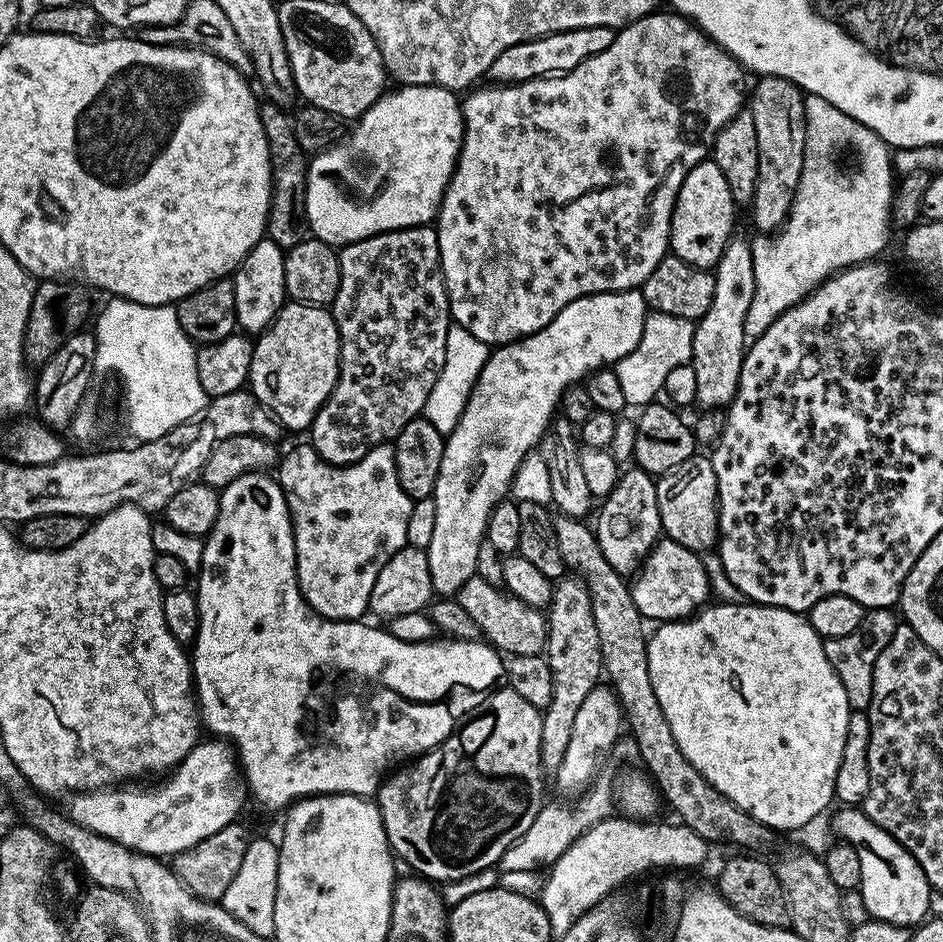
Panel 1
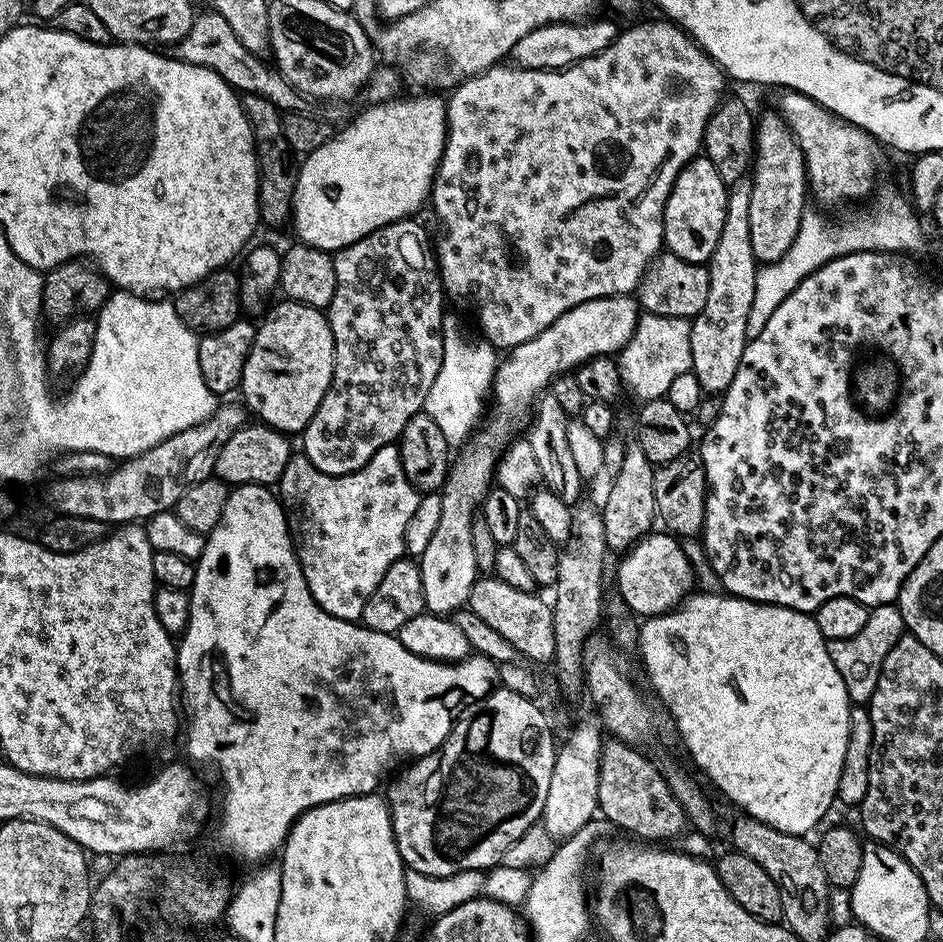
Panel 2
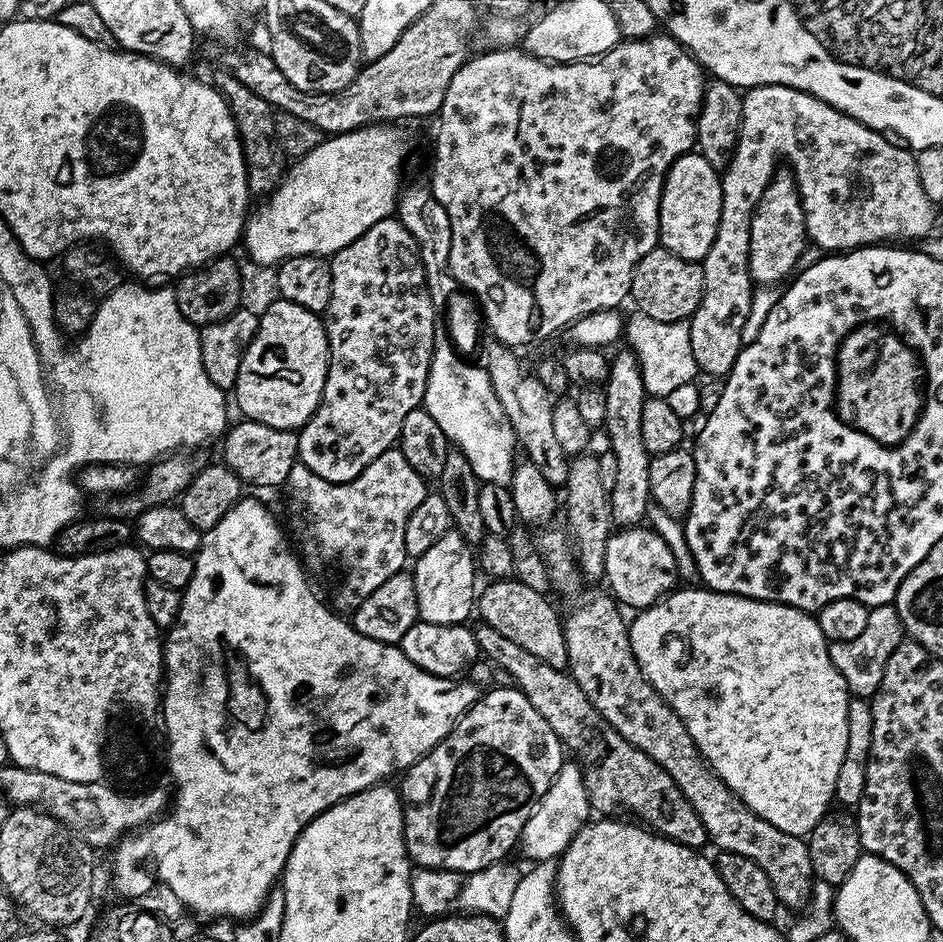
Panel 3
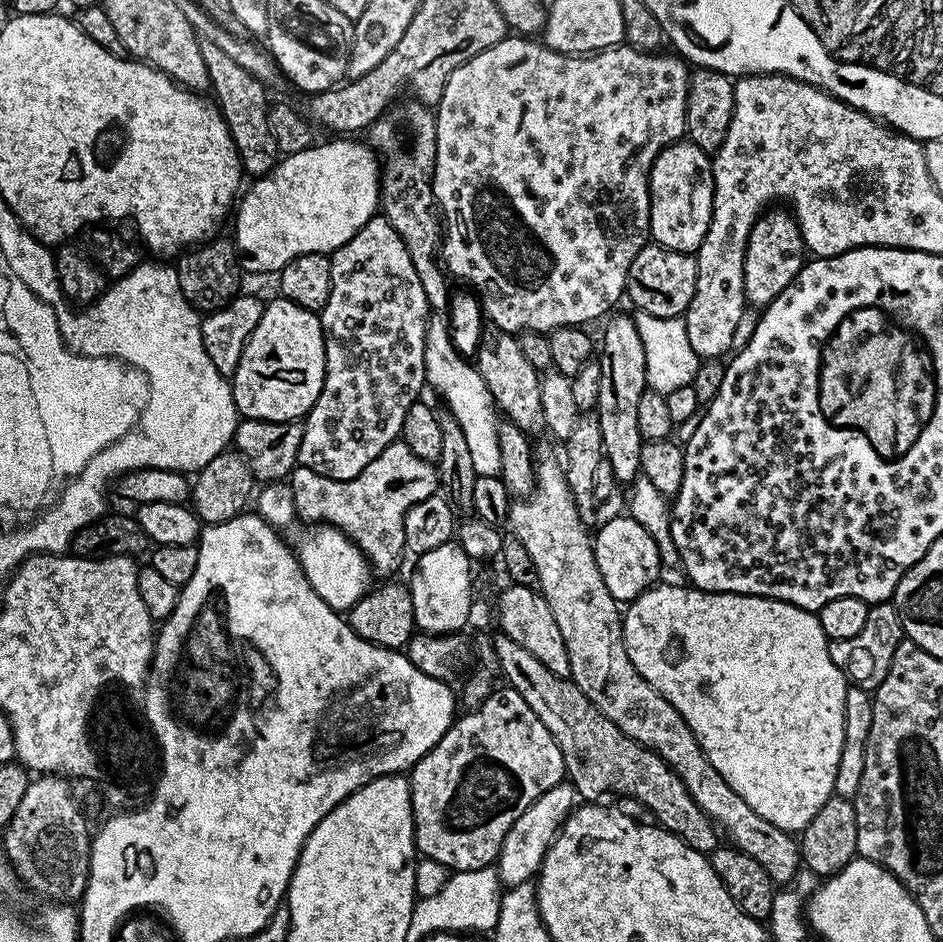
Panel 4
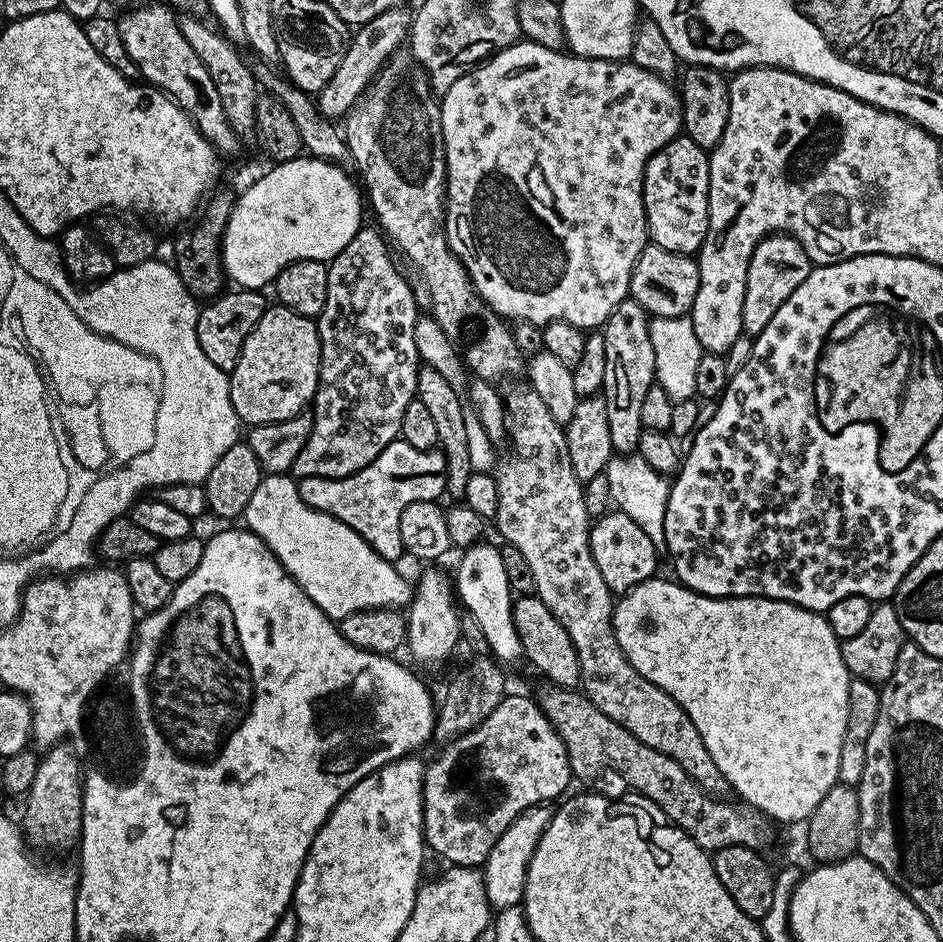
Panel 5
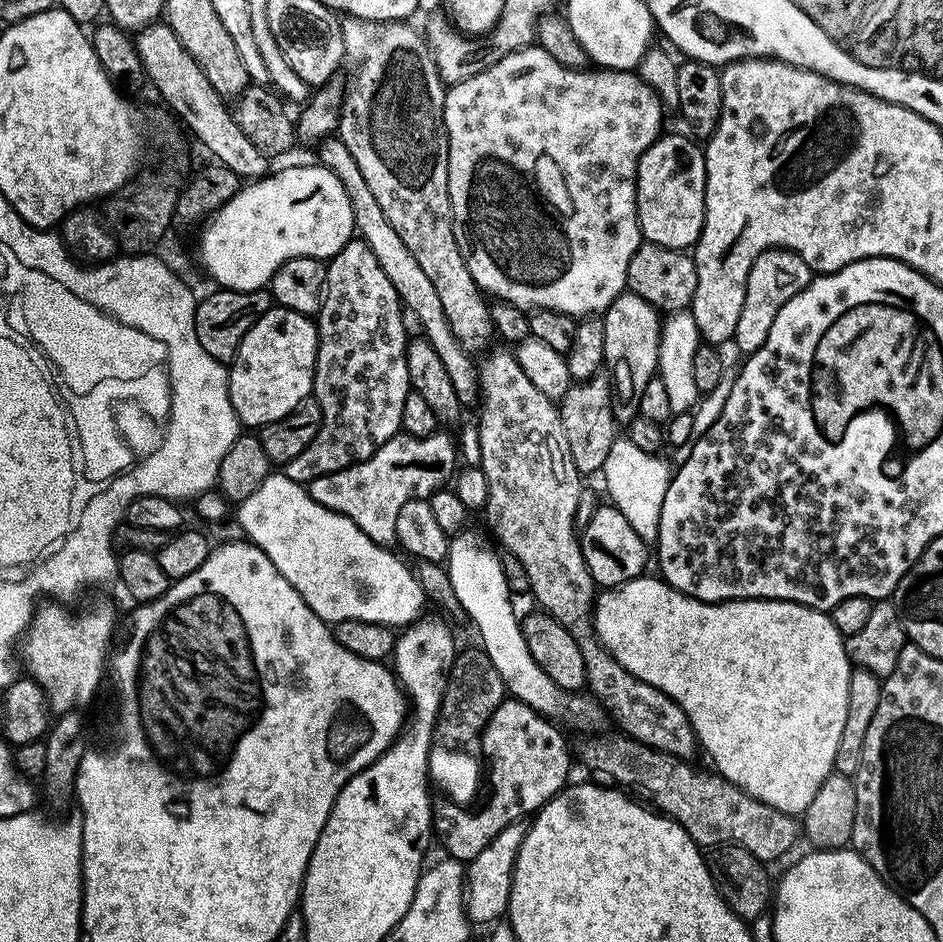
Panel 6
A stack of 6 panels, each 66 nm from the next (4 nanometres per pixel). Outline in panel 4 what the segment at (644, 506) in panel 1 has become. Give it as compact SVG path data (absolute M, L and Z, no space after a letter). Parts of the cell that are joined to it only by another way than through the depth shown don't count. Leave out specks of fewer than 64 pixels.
M613 315L607 321L604 328L604 348L602 344L602 382L600 383L599 400L596 403L600 429L602 430L602 446L604 447L604 459L609 460L616 475L617 481L621 485L628 486L641 475L640 459L646 441L638 430L638 402L642 399L642 394L648 388L646 378L646 350L642 350L642 337L638 335L638 326L635 319L629 316Z

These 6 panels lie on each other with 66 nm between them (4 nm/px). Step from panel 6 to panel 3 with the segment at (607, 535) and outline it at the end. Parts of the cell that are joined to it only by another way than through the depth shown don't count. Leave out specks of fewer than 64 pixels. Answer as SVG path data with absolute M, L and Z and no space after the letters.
M621 527L613 531L606 542L603 579L608 580L607 591L625 609L649 608L650 605L663 600L677 587L674 554L671 553L670 546L651 527Z

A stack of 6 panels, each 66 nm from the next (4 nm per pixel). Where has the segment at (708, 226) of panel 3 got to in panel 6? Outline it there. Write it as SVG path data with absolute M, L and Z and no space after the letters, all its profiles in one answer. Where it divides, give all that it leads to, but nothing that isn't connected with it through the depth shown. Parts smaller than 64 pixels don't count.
M662 134L642 154L636 171L636 213L640 223L641 237L647 243L688 250L700 239L704 225L706 162L703 147L695 139L684 136Z

